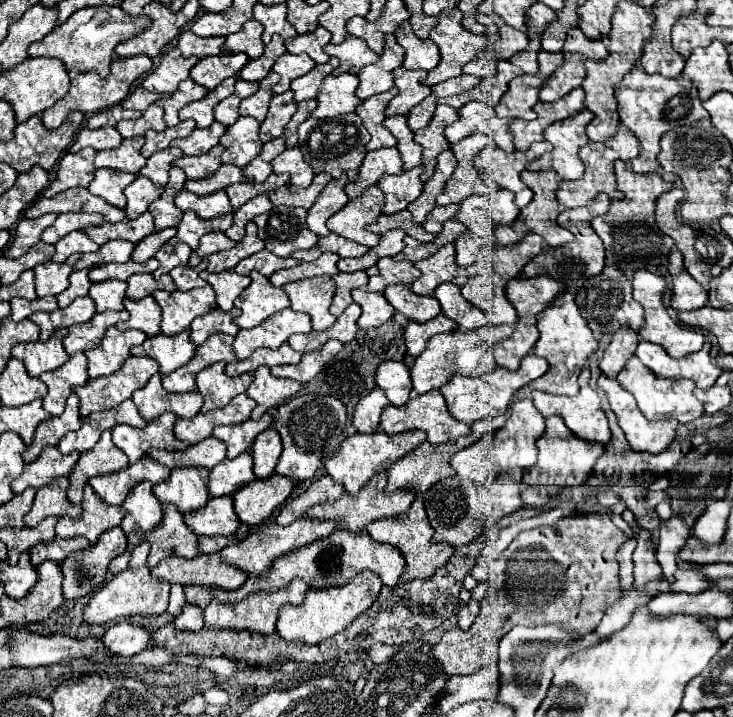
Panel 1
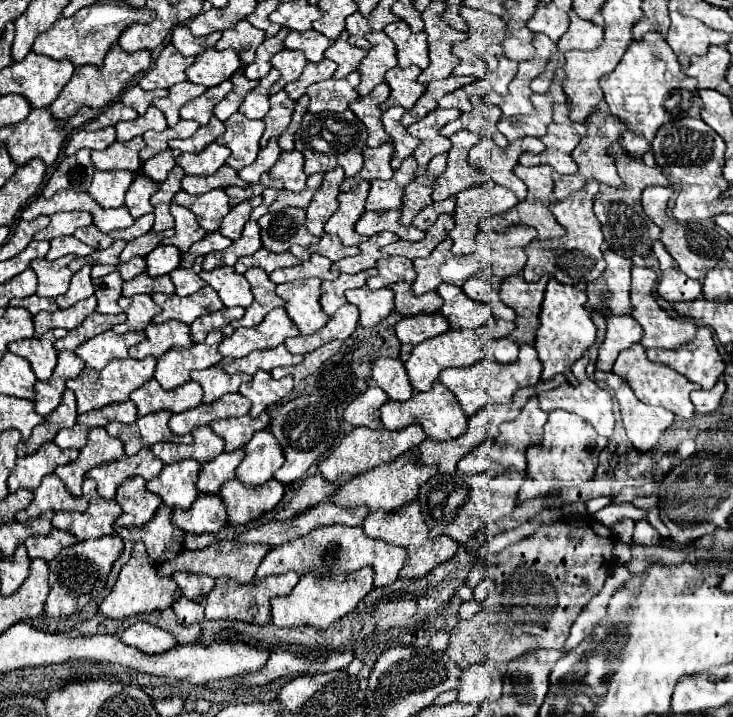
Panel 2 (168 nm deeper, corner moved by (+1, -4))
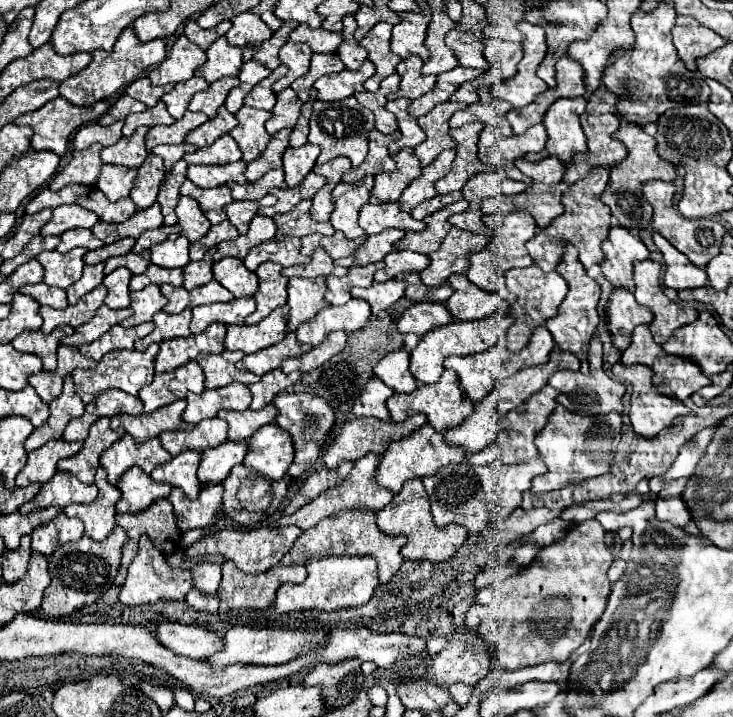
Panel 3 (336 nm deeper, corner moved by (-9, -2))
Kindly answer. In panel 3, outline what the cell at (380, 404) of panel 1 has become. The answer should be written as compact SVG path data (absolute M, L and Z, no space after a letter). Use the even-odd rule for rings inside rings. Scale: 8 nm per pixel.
M372 378L364 392L360 394L358 402L354 404L354 416L374 416L374 418L380 418L380 420L390 420L390 414L386 410L386 400L392 396L394 392L384 384L380 382L378 378Z

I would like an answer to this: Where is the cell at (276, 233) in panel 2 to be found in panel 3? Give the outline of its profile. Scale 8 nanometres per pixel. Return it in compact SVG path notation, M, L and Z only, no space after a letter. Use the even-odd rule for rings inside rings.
M302 200L294 210L288 214L276 214L274 222L278 226L278 234L282 236L298 236L304 238L308 234L322 234L322 236L332 236L334 228L330 222L314 222L310 216L310 200Z

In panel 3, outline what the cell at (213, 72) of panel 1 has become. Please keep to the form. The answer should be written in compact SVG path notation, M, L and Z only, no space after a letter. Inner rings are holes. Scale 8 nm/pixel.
M220 36L208 50L206 50L208 60L204 62L204 66L200 66L198 74L204 76L206 82L216 82L220 78L224 78L224 72L230 72L226 76L238 76L240 66L244 64L240 48L234 48L226 42L224 36Z

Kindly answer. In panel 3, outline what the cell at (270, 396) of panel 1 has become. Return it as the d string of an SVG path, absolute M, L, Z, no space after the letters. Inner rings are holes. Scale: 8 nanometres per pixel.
M280 368L272 370L268 374L264 374L260 378L260 382L250 384L250 392L252 392L252 404L250 410L260 410L266 404L270 404L274 400L276 394L288 392L290 386L294 386L300 380L300 372L292 372L292 374L284 374Z

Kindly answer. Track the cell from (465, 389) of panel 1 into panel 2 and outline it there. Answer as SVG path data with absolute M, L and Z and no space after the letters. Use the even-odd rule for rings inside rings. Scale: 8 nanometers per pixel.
M522 344L518 360L512 364L498 364L494 358L482 358L476 364L472 364L470 368L468 366L466 368L446 368L440 372L438 380L454 392L464 414L472 416L484 404L490 404L490 402L506 404L506 402L510 402L512 394L518 388L536 384L540 380L540 376L542 376L542 364L538 360L538 352L536 352L534 344Z

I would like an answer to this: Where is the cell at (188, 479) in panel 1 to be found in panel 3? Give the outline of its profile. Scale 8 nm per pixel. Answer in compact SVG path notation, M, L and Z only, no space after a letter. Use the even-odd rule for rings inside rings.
M186 450L174 456L170 462L154 468L150 476L160 484L170 484L170 486L180 488L188 498L196 498L202 488L196 476L198 466L200 466L200 452Z

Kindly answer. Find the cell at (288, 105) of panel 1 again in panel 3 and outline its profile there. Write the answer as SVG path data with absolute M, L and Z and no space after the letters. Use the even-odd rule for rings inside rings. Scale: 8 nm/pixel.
M284 88L276 98L278 98L278 102L272 110L272 118L266 122L266 132L270 136L282 128L292 130L296 126L296 120L300 116L300 108L302 108L302 100L296 96L296 92L292 88Z

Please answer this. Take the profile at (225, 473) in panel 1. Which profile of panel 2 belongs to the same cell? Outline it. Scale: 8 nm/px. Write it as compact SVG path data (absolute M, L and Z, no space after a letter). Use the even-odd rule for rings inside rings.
M238 448L234 452L222 452L214 460L206 462L196 482L198 490L202 494L218 494L226 480L236 478L236 468L240 466L242 458L244 458L244 450Z

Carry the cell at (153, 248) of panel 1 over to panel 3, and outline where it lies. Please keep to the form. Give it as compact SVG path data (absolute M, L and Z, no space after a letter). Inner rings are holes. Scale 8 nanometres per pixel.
M176 224L176 226L160 226L156 230L148 230L148 232L140 234L140 238L136 240L132 250L148 250L148 248L168 240L168 234L172 234L172 232L180 232L180 226Z

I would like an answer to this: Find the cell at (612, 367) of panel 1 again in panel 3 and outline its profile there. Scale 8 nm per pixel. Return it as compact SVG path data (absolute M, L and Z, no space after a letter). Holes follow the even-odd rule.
M614 290L608 306L606 306L606 314L608 314L608 330L612 336L612 346L616 350L624 350L628 348L628 342L632 338L632 332L636 326L648 326L652 322L652 312L638 304L634 294L630 294L628 290Z

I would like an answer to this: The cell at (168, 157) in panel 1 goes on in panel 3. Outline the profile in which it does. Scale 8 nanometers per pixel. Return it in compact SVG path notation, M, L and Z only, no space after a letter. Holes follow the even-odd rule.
M162 144L162 146L154 146L152 152L164 160L166 170L172 170L172 166L178 160L182 160L182 156L184 156L184 144L176 144L176 146L174 144Z

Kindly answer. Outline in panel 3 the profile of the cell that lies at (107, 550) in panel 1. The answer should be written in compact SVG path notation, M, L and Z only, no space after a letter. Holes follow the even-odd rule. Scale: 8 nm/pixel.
M116 526L106 540L96 542L90 536L82 536L78 542L68 542L56 550L48 558L48 570L52 576L52 584L44 592L42 610L50 618L58 616L70 616L74 610L94 604L112 584L120 568L122 558L122 546L128 540L128 534L124 528Z

